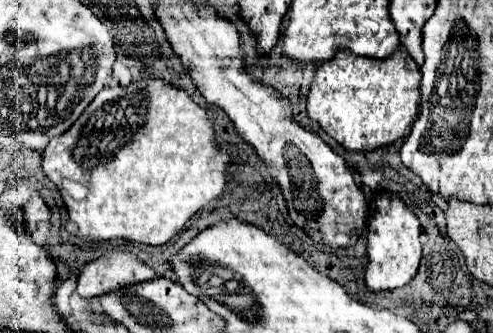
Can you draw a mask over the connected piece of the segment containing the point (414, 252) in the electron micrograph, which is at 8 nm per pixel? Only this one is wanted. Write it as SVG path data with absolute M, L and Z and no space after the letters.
M377 195L373 199L369 227L367 227L367 257L369 257L369 263L365 267L365 287L367 287L367 291L371 291L371 293L393 291L397 287L407 285L417 275L419 261L421 261L419 235L421 235L421 223L419 223L419 219L415 217L415 213L411 213L407 209L407 205L397 195Z

